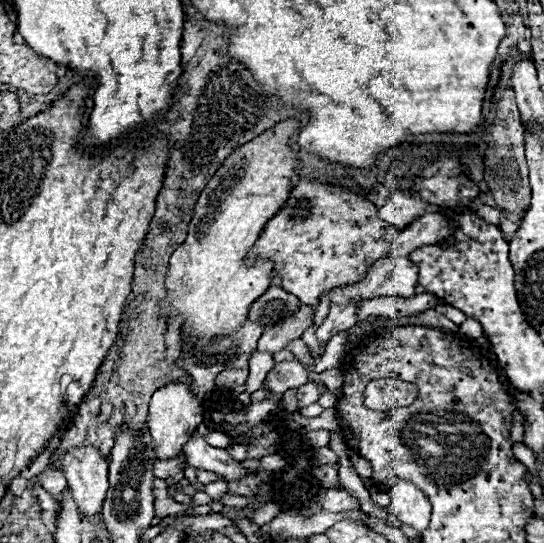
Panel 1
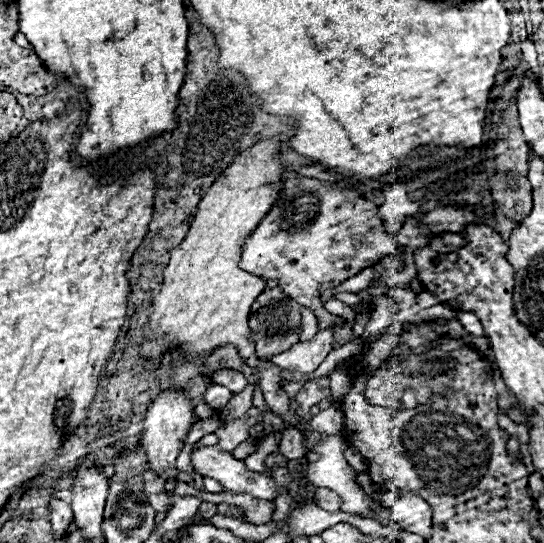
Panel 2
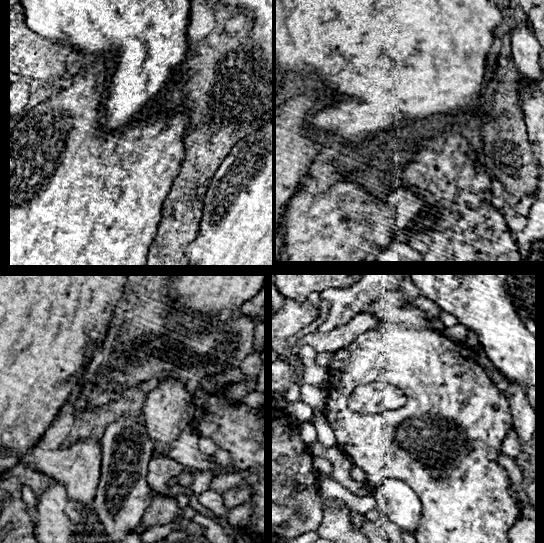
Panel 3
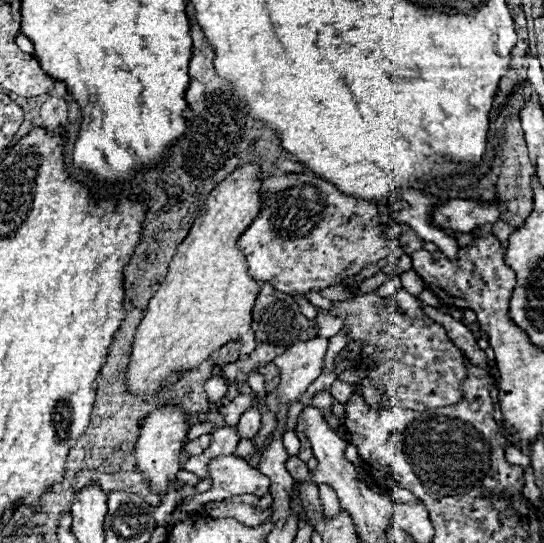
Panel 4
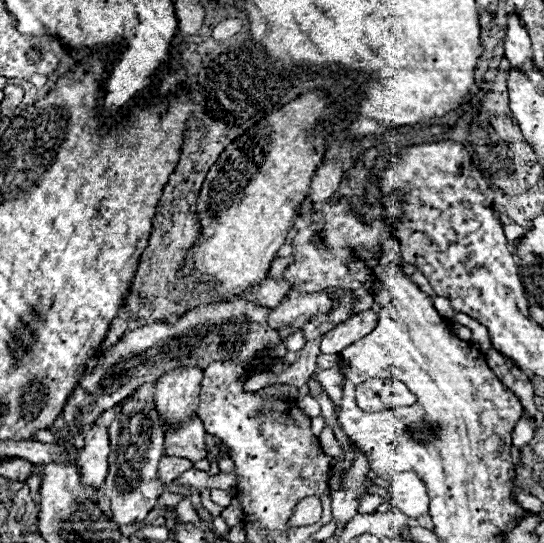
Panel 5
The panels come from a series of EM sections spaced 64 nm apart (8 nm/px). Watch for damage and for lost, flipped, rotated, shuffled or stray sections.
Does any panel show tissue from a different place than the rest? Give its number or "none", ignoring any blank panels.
none

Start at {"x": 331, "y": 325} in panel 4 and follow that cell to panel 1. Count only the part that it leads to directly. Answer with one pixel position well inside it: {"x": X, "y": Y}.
{"x": 326, "y": 237}

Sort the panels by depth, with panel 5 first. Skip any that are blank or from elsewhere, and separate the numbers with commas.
5, 3, 1, 2, 4

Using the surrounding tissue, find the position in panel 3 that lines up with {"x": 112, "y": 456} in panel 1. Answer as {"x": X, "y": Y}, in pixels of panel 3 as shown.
{"x": 103, "y": 460}

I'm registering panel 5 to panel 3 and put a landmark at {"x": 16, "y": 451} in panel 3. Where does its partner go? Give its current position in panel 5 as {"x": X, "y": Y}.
{"x": 25, "y": 447}

